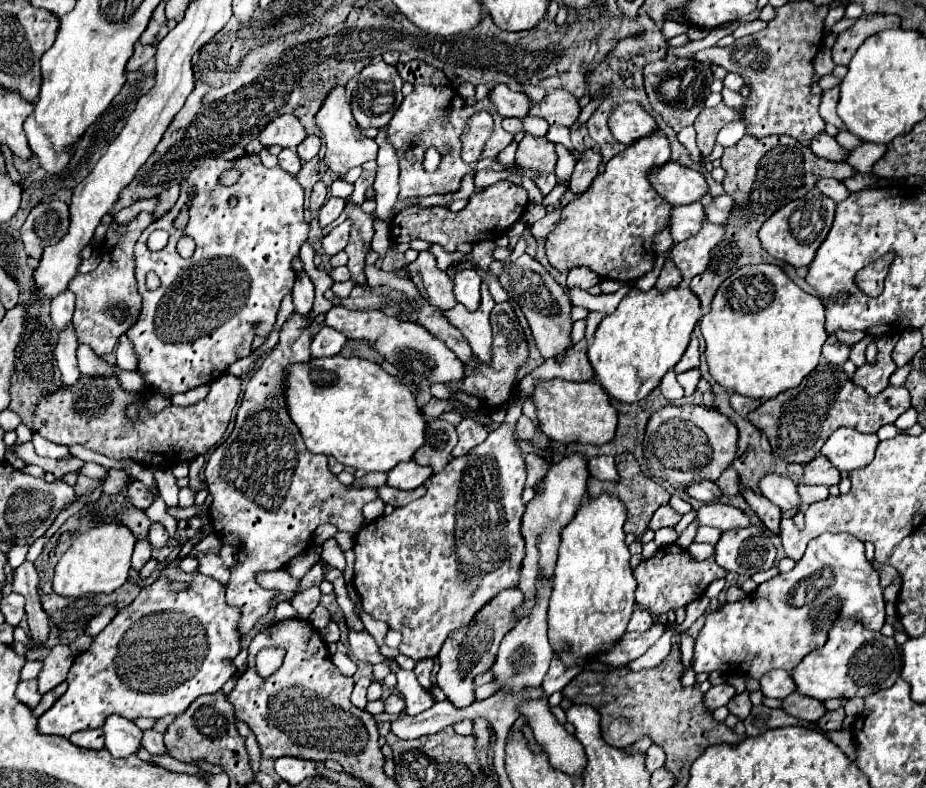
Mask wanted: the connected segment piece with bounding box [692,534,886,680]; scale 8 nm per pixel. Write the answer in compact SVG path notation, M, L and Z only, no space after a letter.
M822 534L808 544L806 554L802 556L802 560L796 562L796 566L790 572L770 578L768 582L760 584L754 590L754 594L742 598L740 602L726 604L720 612L710 612L706 616L704 628L700 630L694 644L692 668L694 672L708 672L708 674L714 670L734 668L740 674L750 676L754 680L760 680L770 670L778 668L792 672L808 652L818 650L826 644L828 630L838 618L858 618L864 628L880 630L886 618L882 604L882 586L878 572L866 560L864 544L858 538L850 534Z

